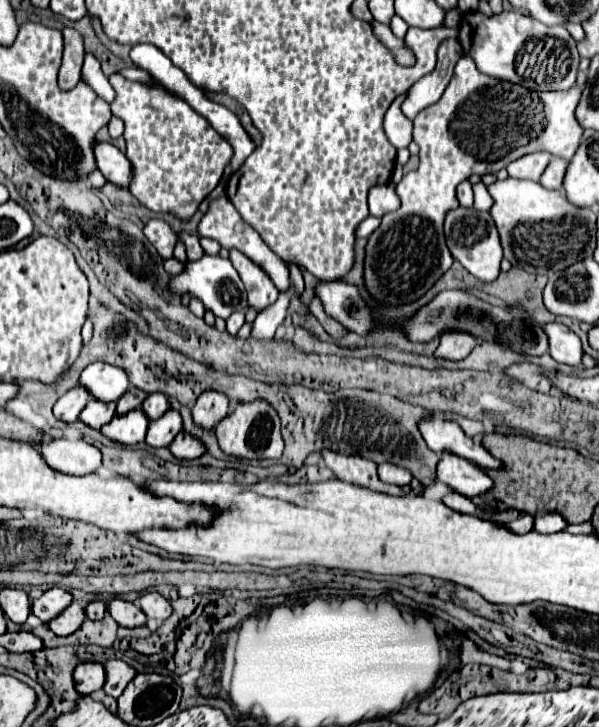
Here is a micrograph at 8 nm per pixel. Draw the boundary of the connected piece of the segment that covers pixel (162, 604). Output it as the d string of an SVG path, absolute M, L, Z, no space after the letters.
M150 591L150 593L144 593L140 595L140 609L144 611L146 617L152 617L152 619L158 619L160 623L166 621L172 613L172 607L170 603L156 591Z

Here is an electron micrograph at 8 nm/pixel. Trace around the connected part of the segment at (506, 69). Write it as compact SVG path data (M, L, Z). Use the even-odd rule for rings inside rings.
M502 11L500 15L494 15L494 17L486 17L482 13L468 13L460 25L460 45L464 49L466 55L470 55L478 67L480 73L484 75L490 75L490 77L496 77L496 79L504 79L504 81L510 81L510 83L522 83L522 77L516 73L516 55L520 51L520 47L526 43L526 39L530 37L536 37L536 39L542 39L542 37L560 37L560 29L562 27L546 27L544 23L528 17L528 15L522 15L520 11Z

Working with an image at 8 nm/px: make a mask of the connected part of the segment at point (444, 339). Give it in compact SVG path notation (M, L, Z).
M450 331L440 337L440 345L434 351L436 359L450 359L460 361L476 347L476 337L462 331Z

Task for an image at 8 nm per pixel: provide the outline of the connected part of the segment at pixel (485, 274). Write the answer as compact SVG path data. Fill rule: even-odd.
M458 207L446 215L444 231L446 231L446 243L448 243L452 257L456 261L460 261L466 271L470 271L480 281L494 281L500 275L500 263L502 263L504 255L502 255L498 229L496 229L490 213Z

